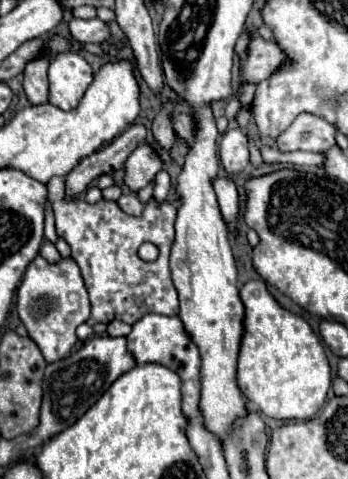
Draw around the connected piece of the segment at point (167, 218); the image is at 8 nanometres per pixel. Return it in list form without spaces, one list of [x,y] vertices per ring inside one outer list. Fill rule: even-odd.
[[[53,177],[47,183],[49,201],[55,213],[57,235],[63,237],[71,247],[71,257],[79,265],[81,275],[85,279],[85,287],[91,299],[91,317],[89,325],[95,323],[111,323],[113,319],[135,323],[145,313],[159,315],[177,315],[179,299],[169,273],[169,249],[175,239],[175,213],[179,201],[157,203],[151,199],[145,205],[141,217],[125,215],[115,201],[97,201],[95,205],[83,199],[67,199],[65,197],[65,177]],[[143,241],[153,243],[159,249],[159,259],[155,263],[145,263],[139,259],[137,249]]]

